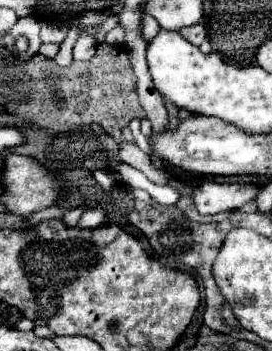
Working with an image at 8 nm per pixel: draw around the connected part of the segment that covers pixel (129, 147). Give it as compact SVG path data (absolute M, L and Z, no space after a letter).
M122 142L120 148L118 148L118 158L134 168L138 168L140 172L144 172L152 182L156 184L166 184L168 182L168 176L164 172L158 172L152 162L150 162L150 156L144 154L136 144L132 142Z

